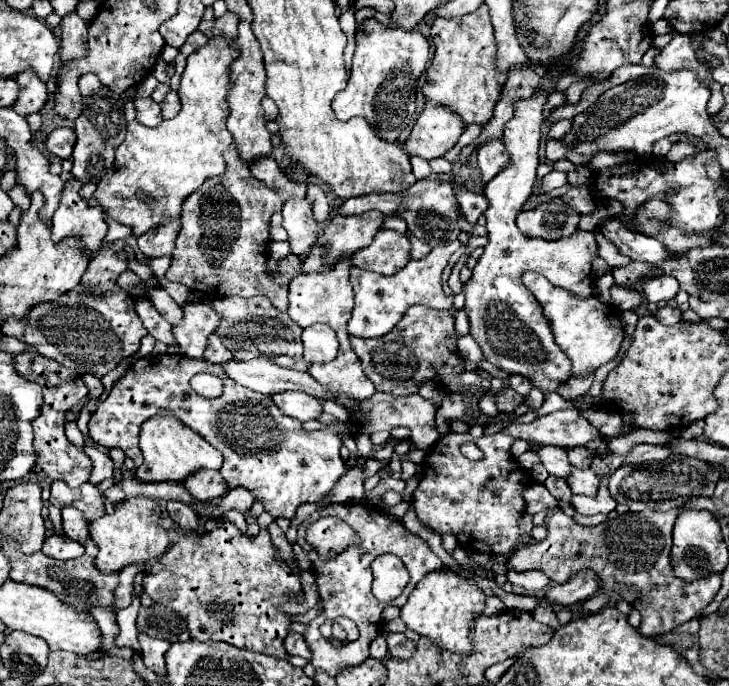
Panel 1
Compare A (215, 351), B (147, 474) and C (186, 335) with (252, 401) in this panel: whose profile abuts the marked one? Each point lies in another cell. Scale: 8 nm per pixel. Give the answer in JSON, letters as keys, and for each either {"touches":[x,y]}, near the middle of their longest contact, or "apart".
{"A":{"touches":[210,362]},"B":{"touches":[185,426]},"C":{"touches":[190,356]}}

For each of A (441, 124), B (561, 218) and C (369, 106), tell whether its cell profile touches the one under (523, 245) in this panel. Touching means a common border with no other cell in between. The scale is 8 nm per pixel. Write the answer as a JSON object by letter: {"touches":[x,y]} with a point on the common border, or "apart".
{"A":"apart","B":{"touches":[535,237]},"C":"apart"}

